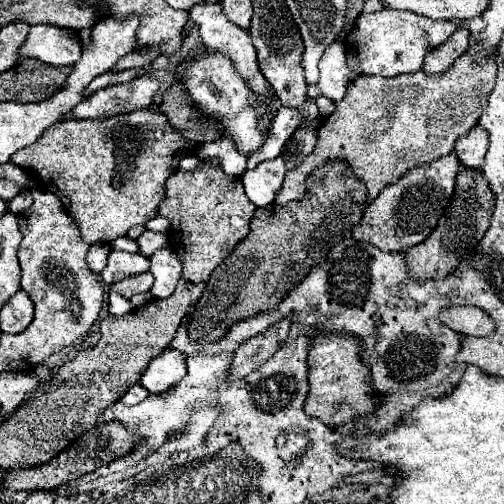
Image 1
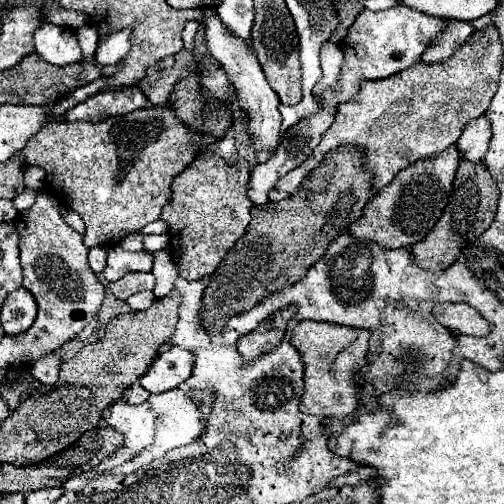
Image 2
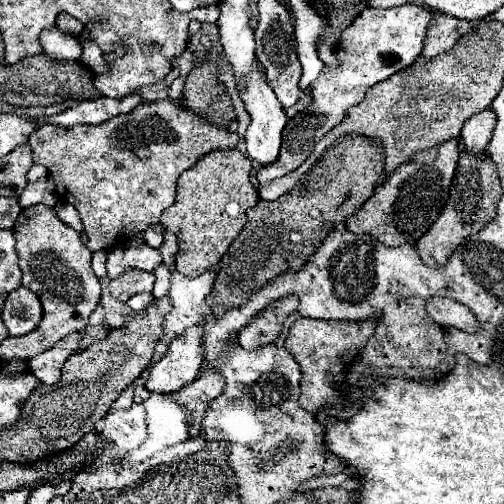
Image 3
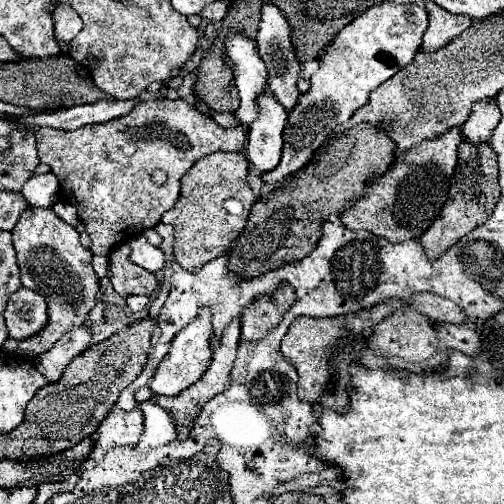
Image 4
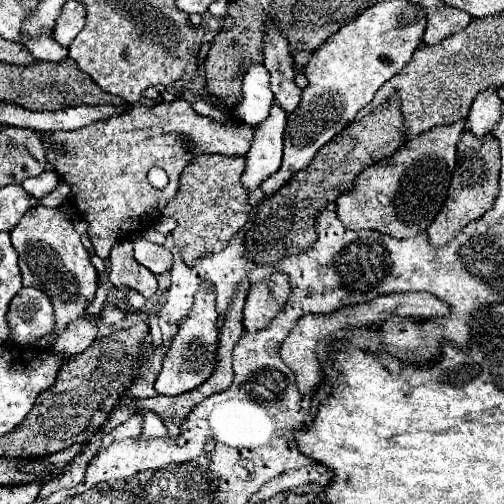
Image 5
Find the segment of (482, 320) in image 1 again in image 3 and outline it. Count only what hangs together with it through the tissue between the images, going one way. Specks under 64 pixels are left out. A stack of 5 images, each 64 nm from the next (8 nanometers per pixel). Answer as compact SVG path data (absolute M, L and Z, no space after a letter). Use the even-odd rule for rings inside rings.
M432 296L426 300L424 308L432 316L432 320L438 322L440 326L454 326L454 328L460 328L464 332L476 332L478 330L476 316L464 304L460 304L456 300Z

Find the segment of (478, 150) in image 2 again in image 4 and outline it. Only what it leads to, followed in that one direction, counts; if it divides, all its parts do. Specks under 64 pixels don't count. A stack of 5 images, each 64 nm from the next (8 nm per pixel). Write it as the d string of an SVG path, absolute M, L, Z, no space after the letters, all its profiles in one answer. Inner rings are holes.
M496 98L492 100L478 100L472 108L470 118L462 126L462 134L472 142L472 144L482 144L488 142L492 136L492 130L500 122L500 108L496 104Z

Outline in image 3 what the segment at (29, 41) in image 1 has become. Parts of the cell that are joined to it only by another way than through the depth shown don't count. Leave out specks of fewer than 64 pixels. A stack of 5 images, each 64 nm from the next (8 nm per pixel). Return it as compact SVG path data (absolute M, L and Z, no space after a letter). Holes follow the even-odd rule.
M56 28L44 30L40 34L40 42L42 42L44 52L50 58L56 58L56 60L78 60L80 54L82 54L78 38L66 36L60 30L56 30Z

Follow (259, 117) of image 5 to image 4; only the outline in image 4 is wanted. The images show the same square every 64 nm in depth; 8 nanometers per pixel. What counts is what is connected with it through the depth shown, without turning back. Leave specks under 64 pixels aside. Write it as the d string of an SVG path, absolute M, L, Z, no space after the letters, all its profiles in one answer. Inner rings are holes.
M228 34L226 46L228 56L234 62L234 82L240 94L240 108L236 110L236 118L250 125L258 117L258 97L266 89L268 71L256 54L256 44L244 38L244 34Z

